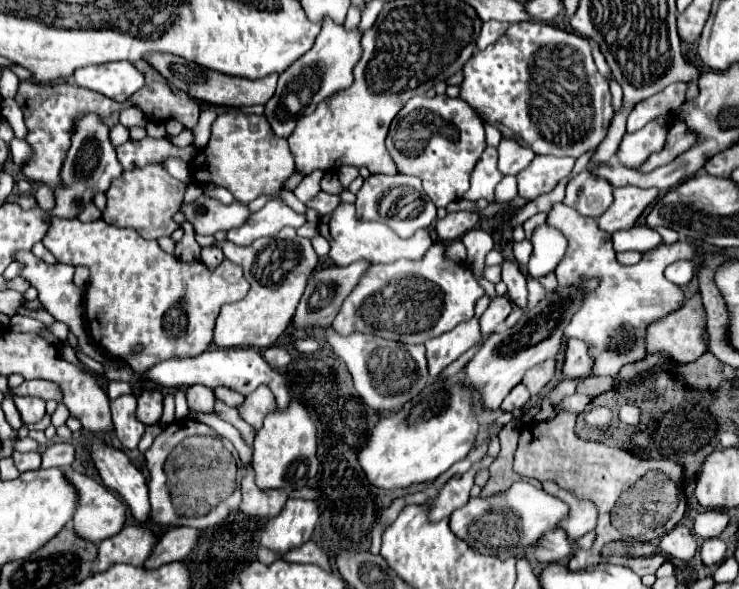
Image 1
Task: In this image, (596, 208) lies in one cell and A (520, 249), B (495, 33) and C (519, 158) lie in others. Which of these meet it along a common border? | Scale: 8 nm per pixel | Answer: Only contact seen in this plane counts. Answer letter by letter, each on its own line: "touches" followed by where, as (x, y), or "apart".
A: apart
B: apart
C: apart

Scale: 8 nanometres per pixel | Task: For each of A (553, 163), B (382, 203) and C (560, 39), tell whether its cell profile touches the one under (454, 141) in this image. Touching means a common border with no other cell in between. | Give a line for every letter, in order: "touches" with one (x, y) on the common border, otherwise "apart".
A: apart
B: touches (422, 187)
C: touches (472, 107)

